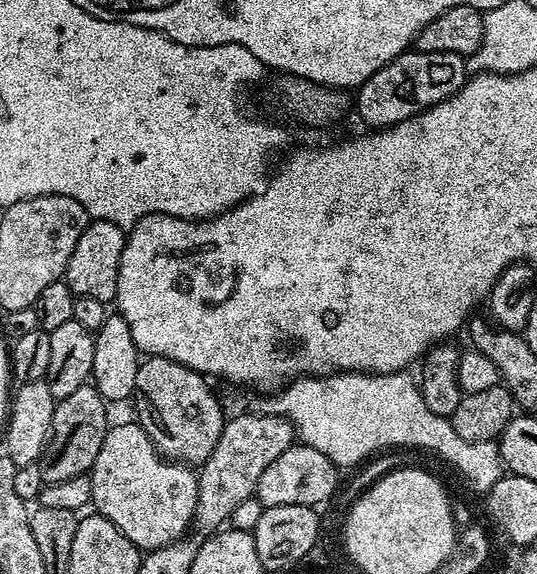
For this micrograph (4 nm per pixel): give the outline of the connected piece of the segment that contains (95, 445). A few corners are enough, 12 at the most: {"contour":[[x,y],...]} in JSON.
{"contour":[[92,383],[54,403],[45,484],[84,476],[111,427]]}

